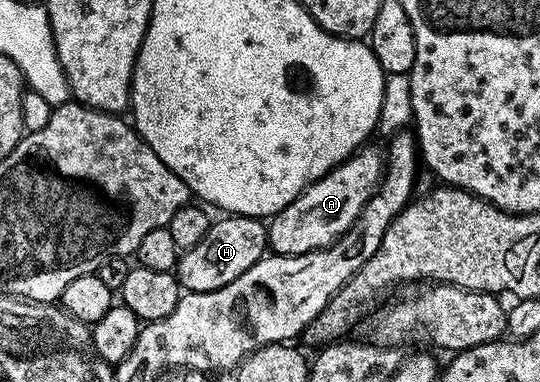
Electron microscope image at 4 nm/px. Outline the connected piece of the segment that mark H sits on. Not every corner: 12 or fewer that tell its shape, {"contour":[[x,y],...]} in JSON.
{"contour":[[227,214],[182,253],[177,279],[208,292],[268,251],[267,224]]}

